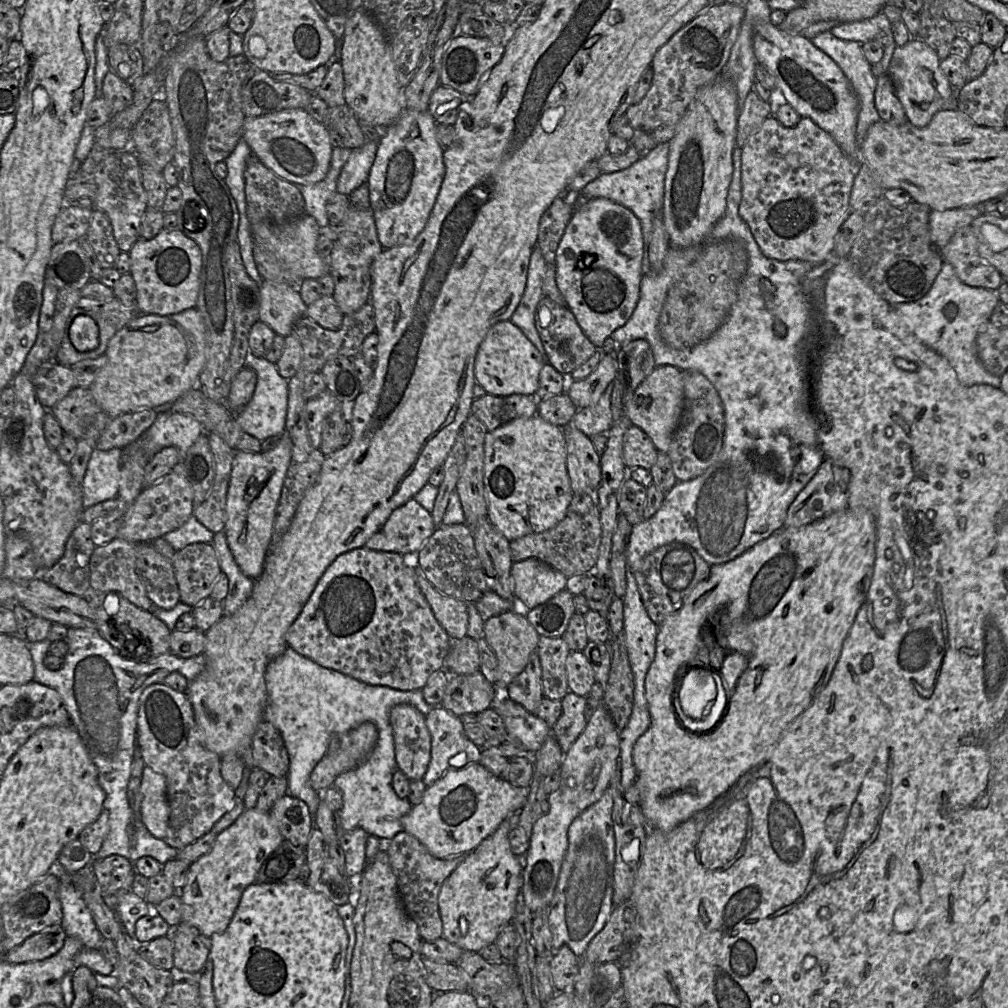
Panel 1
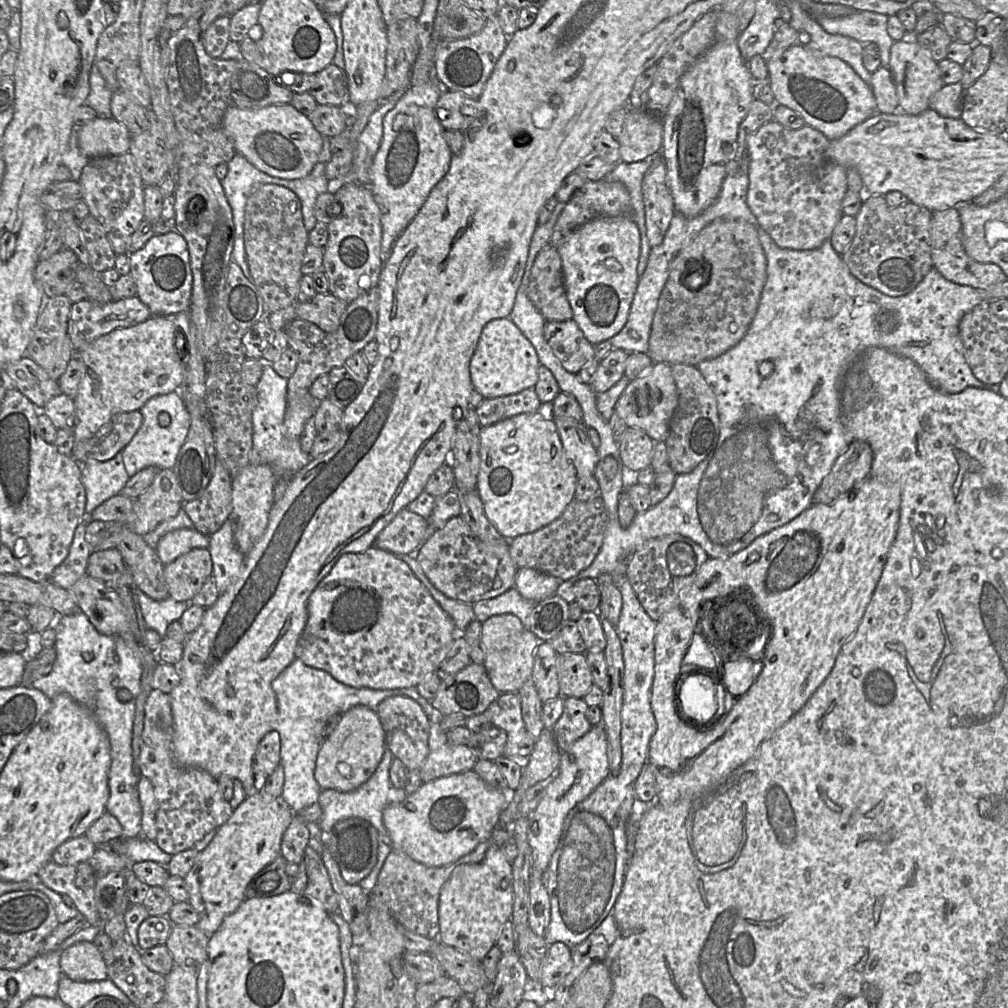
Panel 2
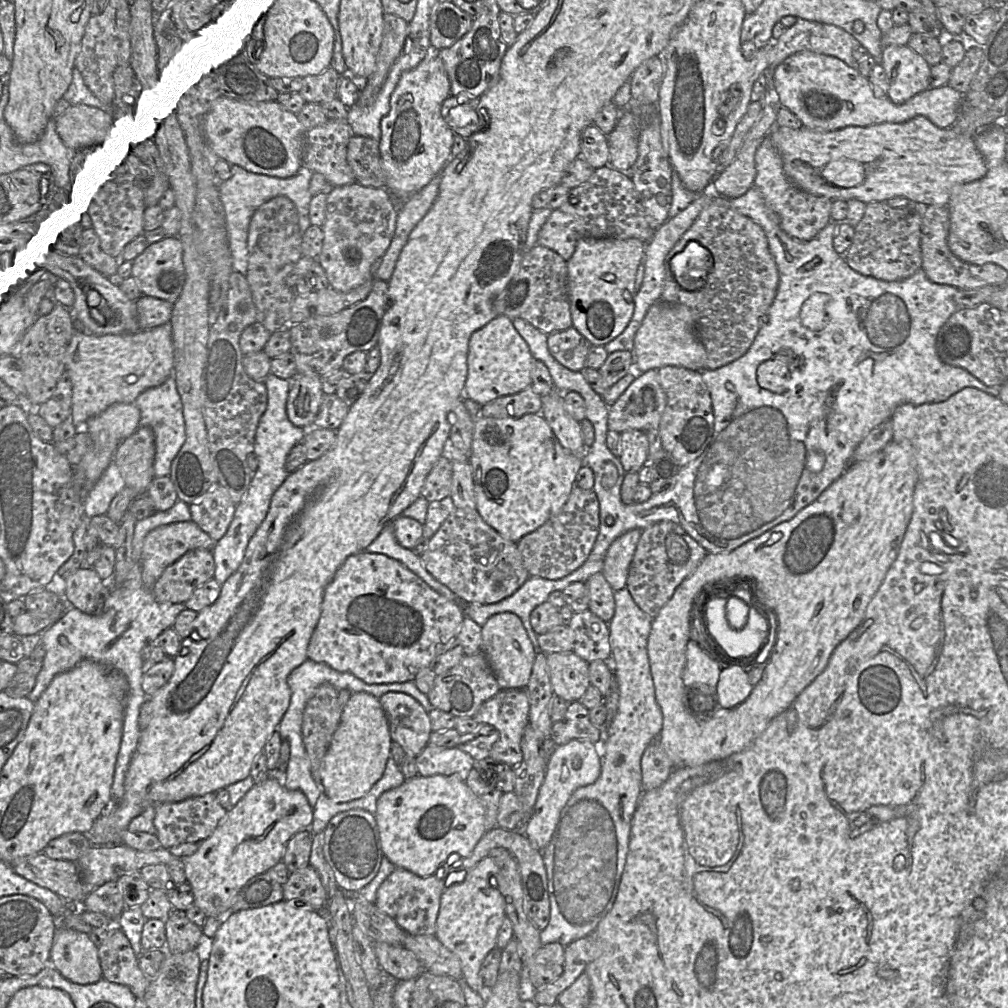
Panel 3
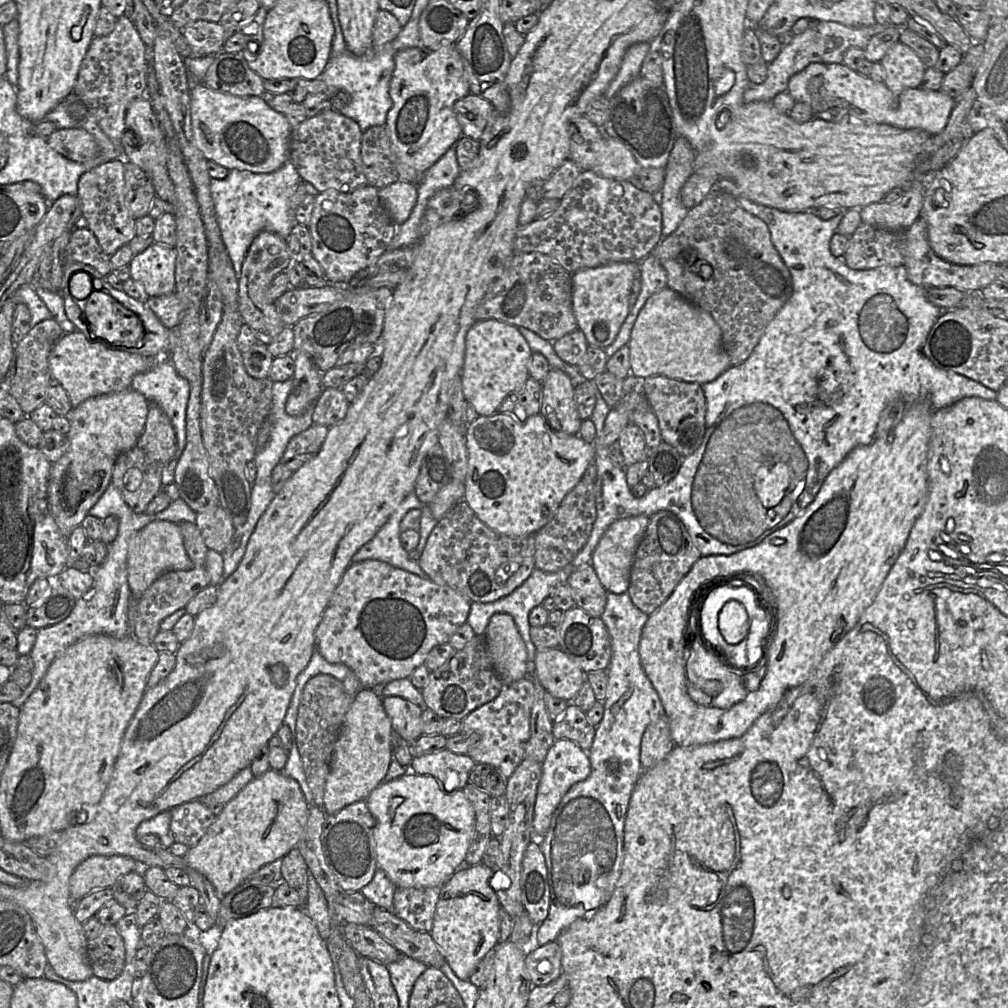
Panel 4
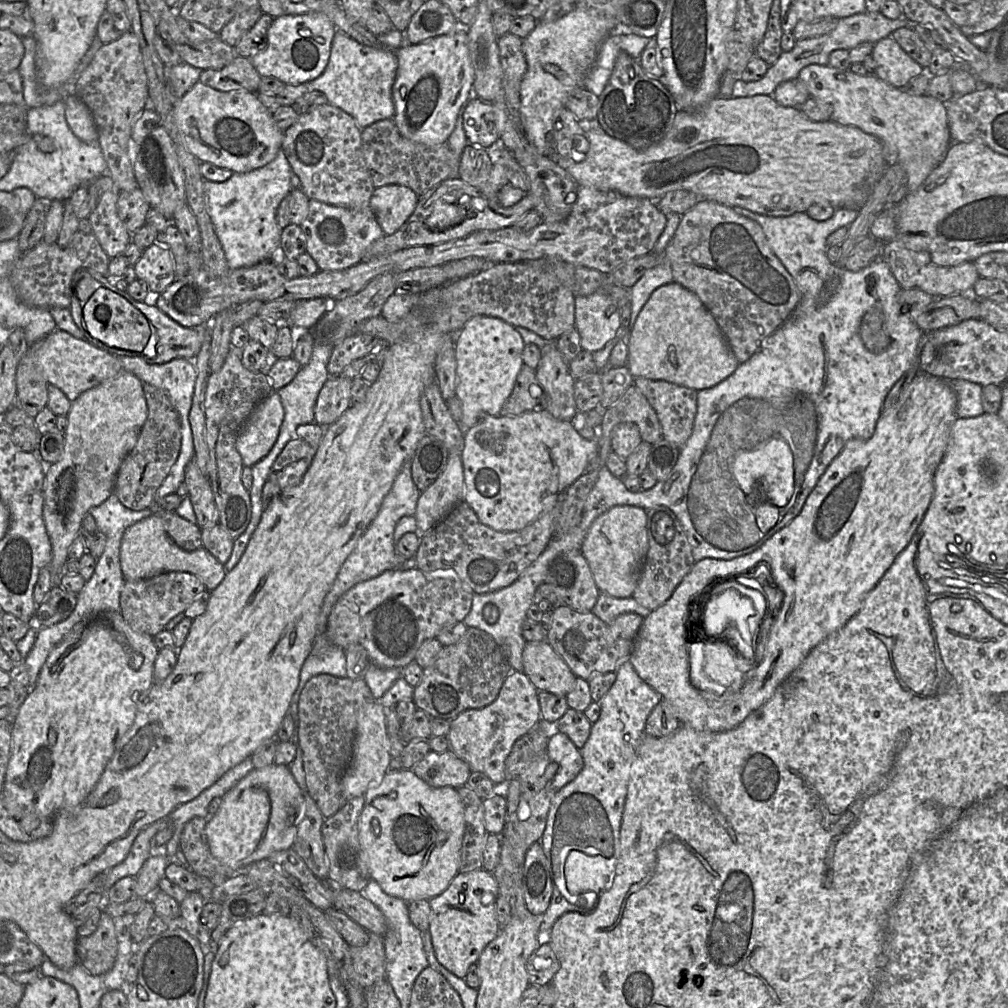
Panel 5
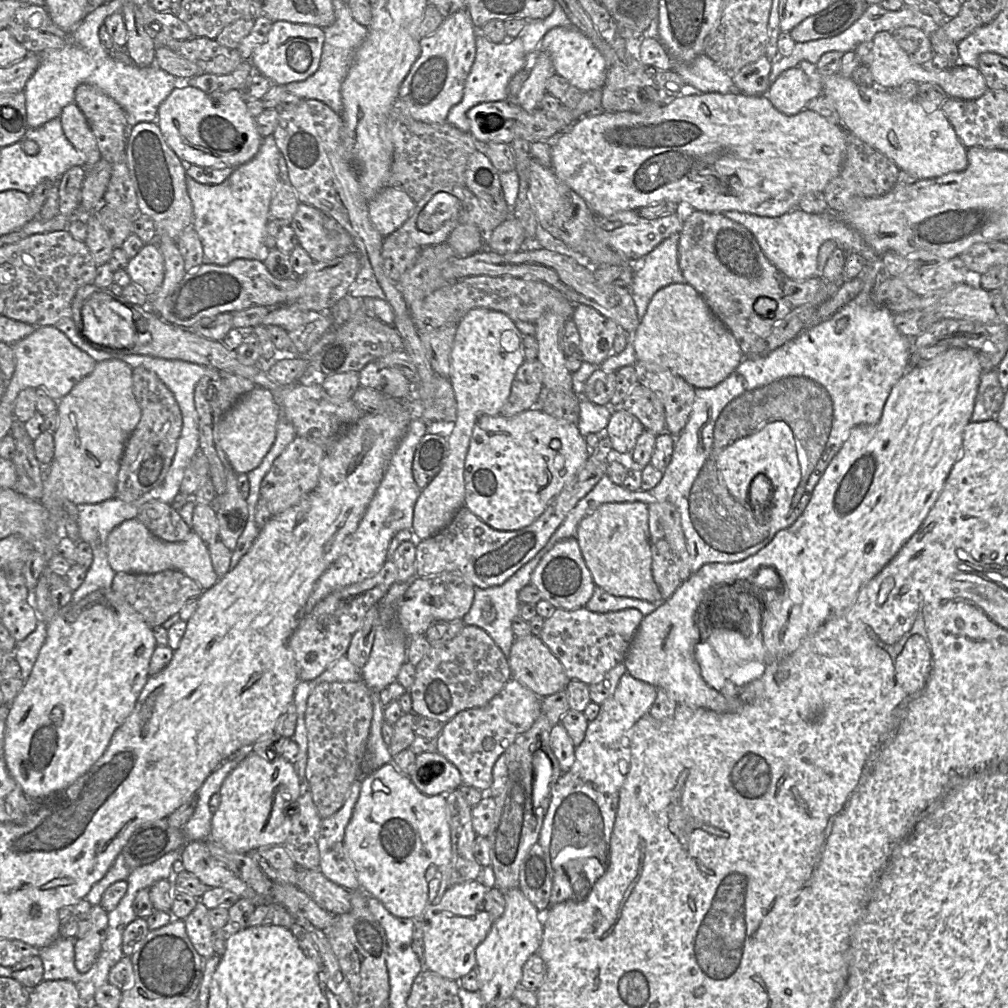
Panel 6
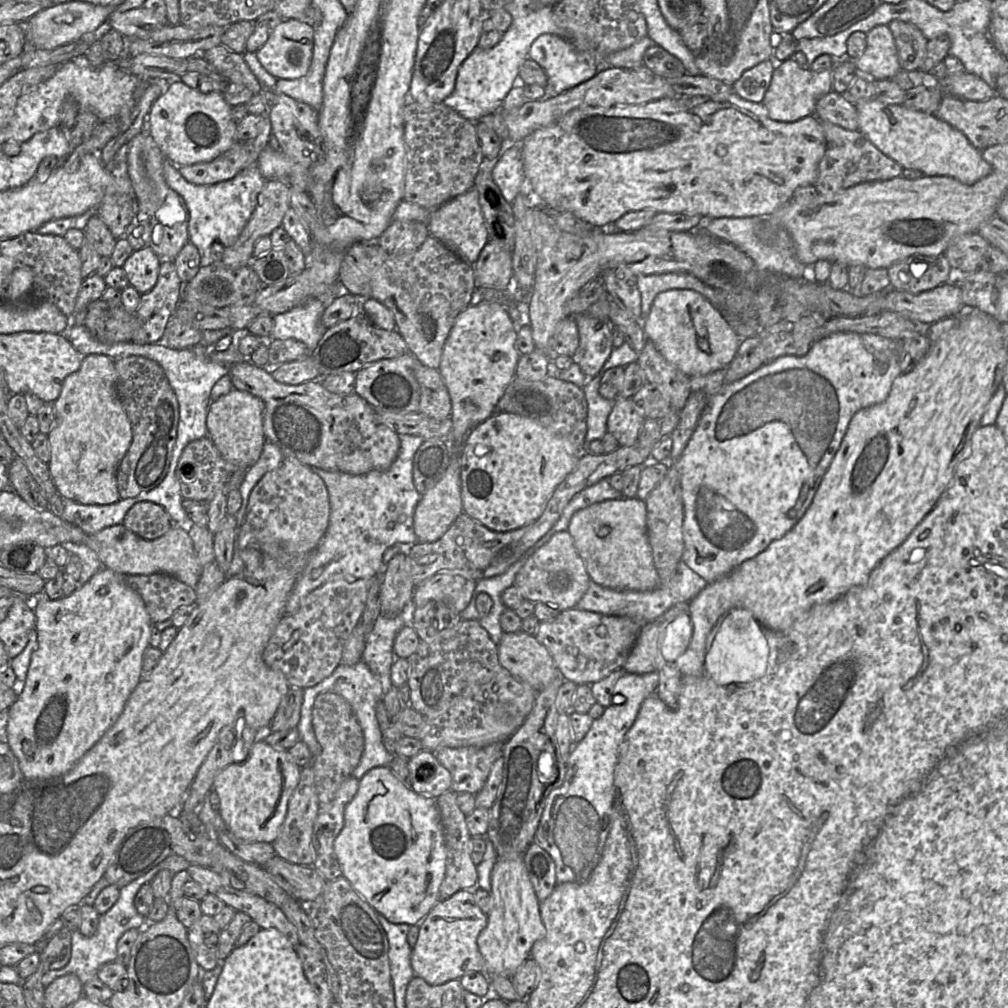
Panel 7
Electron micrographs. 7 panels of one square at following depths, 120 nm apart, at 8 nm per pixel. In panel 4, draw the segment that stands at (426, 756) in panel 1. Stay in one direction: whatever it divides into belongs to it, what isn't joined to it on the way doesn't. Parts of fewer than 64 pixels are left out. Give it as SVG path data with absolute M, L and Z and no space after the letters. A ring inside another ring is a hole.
M389 696L382 699L392 730L411 744L422 736L422 711L418 705L401 697Z

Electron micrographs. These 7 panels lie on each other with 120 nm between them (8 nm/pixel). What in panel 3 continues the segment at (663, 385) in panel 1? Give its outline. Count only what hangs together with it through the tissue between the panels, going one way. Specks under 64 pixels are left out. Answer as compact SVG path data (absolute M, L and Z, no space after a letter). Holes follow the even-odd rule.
M658 370L646 371L609 407L609 430L622 434L628 430L659 429L666 403Z

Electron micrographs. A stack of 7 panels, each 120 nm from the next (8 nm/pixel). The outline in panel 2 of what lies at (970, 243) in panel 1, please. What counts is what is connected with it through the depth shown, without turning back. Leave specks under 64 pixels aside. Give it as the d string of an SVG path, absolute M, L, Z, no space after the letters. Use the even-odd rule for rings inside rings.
M951 207L933 212L930 234L933 267L949 281L979 290L986 290L991 285L1005 281L1007 276L998 265L980 263L968 256L963 247L961 230L962 224L958 208Z

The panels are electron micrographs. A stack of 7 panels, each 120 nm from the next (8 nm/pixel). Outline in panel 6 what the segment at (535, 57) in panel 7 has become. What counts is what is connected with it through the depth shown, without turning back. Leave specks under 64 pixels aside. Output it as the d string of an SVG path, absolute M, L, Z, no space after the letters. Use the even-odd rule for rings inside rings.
M565 27L552 28L542 38L539 51L550 56L556 74L564 77L581 91L599 89L604 85L610 64L607 64L604 56L581 31Z

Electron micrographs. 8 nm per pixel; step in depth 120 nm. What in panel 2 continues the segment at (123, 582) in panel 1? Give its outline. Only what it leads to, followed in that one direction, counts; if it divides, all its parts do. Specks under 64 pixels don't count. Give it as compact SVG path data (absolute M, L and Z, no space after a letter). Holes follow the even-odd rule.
M111 548L92 552L88 561L87 574L115 590L119 587L120 577L127 569L120 551Z

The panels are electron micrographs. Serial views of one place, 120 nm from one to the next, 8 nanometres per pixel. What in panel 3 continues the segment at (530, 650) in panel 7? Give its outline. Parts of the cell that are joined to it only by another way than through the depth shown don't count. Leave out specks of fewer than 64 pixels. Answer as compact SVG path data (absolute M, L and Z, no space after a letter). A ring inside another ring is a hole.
M571 651L547 654L547 663L554 695L567 703L580 701L591 685L589 662Z

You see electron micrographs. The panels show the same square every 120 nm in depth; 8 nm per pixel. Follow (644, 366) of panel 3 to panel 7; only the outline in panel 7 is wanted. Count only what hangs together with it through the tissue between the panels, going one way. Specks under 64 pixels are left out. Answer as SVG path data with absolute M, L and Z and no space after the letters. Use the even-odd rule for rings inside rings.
M671 289L659 293L643 322L643 330L665 360L689 377L704 376L727 368L741 342L741 338L709 300L689 289Z

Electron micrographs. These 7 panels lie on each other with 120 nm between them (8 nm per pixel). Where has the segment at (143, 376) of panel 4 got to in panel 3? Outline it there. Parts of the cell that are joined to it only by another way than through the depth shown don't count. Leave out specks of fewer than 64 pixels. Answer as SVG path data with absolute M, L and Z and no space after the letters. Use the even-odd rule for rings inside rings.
M174 374L161 385L143 391L134 402L140 410L140 427L148 426L155 437L155 477L170 476L171 466L186 440L183 403L176 387Z

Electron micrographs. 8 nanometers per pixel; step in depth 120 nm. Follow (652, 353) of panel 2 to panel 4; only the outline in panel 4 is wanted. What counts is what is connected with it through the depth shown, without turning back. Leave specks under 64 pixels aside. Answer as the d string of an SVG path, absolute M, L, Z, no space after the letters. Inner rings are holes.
M713 189L701 203L690 209L679 227L671 235L662 238L660 243L651 253L654 254L667 272L667 287L676 291L691 303L709 312L717 322L722 332L722 345L730 358L731 366L740 365L749 358L769 323L788 302L793 293L792 276L771 241L770 231L767 225L760 218L744 211L735 197L727 192L720 191L719 189ZM688 252L695 255L697 258L695 262L686 262L681 257L684 253Z

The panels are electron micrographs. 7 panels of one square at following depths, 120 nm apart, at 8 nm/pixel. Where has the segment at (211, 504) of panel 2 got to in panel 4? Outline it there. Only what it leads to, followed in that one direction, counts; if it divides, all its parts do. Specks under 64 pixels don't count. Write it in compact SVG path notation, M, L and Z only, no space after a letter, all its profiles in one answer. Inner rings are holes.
M220 505L210 511L197 513L195 524L208 549L219 553L229 546L235 532L231 518Z

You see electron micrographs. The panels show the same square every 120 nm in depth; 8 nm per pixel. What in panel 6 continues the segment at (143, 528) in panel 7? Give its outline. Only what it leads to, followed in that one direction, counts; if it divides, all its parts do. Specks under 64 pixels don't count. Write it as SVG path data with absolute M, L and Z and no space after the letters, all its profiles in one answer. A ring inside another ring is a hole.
M148 502L139 509L136 517L157 538L166 542L181 542L192 531L171 505Z

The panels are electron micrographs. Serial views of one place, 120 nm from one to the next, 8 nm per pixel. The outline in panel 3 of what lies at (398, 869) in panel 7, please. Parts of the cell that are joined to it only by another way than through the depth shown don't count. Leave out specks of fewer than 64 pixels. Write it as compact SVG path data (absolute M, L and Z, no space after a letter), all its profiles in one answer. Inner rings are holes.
M417 775L411 779L405 779L401 786L388 790L380 795L376 803L376 812L374 817L377 823L380 846L383 856L388 858L396 868L408 870L420 877L428 877L434 874L436 870L444 864L449 864L451 869L460 868L460 866L455 866L458 864L458 861L454 858L466 858L470 856L478 841L486 833L485 811L481 802L472 793L466 782L460 780L457 776L433 775L429 777L423 777Z

